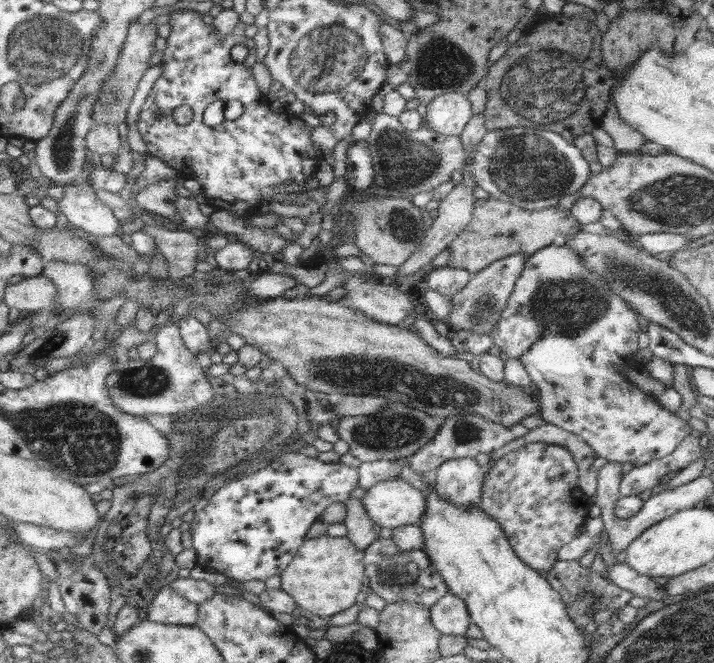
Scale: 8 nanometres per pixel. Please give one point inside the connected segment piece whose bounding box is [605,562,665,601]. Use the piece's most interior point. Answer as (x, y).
(621, 575)

